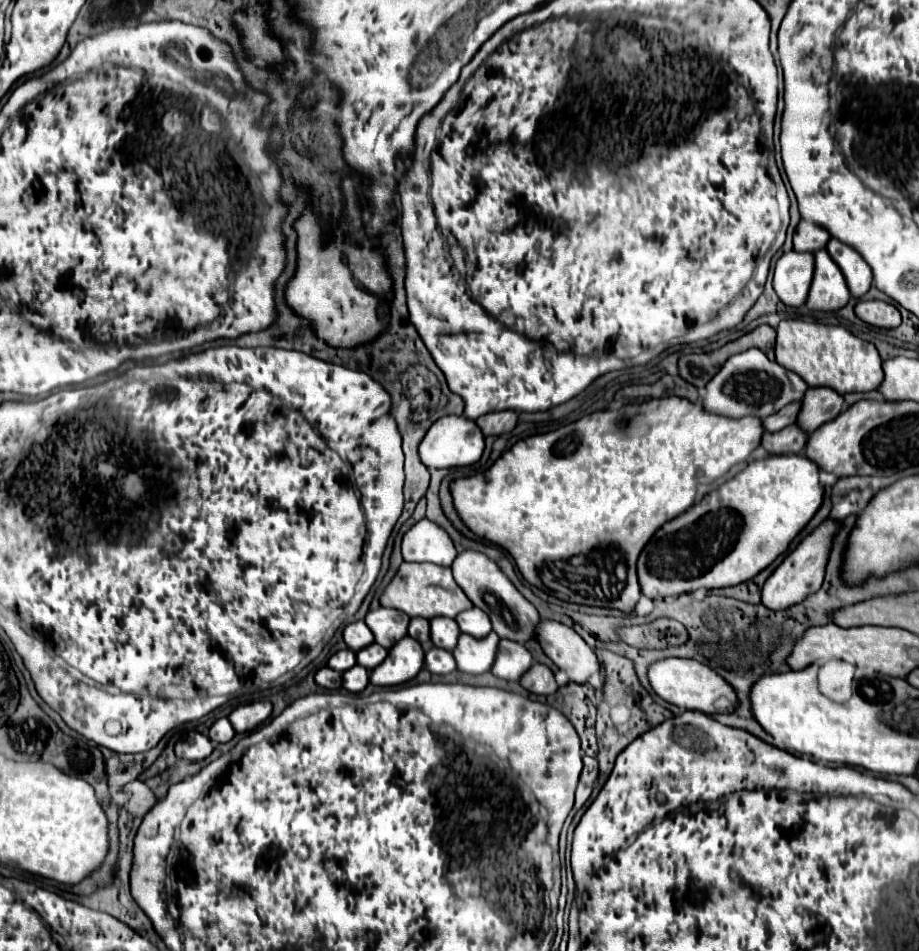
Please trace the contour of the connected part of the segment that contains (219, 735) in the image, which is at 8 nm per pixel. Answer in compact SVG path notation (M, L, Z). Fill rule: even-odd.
M222 717L222 719L218 719L212 727L210 727L210 739L214 741L214 743L228 743L232 737L234 737L234 727L232 727L232 723L226 719L226 717Z

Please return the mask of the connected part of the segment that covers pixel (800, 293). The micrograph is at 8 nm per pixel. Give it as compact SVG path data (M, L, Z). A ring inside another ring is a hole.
M790 251L784 253L776 263L774 291L782 303L790 307L800 307L810 291L814 273L814 255Z

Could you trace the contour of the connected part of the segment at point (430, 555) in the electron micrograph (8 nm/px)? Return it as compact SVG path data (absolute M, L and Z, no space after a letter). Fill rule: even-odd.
M424 517L406 531L402 539L402 555L404 561L430 561L450 567L456 557L456 549L448 533Z

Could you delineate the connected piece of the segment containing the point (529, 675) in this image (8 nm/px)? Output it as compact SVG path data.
M534 663L524 673L524 677L520 679L520 685L524 689L528 689L530 693L536 693L536 695L552 695L558 689L552 671L546 665L540 665L540 663Z

